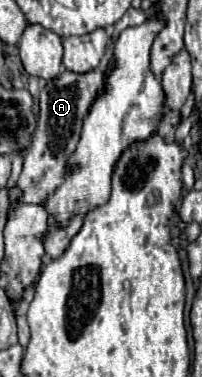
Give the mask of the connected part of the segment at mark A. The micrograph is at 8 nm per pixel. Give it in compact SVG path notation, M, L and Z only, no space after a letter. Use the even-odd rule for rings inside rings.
M95 68L85 74L63 70L57 78L49 80L47 86L41 90L39 122L19 178L21 186L25 186L25 194L21 200L43 202L65 182L65 176L69 172L69 158L75 152L77 142L81 138L83 120L89 114L89 108L95 102L95 98L105 90L105 74L107 72L103 68Z

